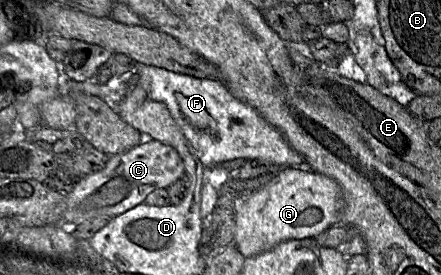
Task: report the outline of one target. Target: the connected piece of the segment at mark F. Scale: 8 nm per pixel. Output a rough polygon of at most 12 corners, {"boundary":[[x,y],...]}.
{"boundary":[[137,63],[204,167],[312,171],[223,82]]}

